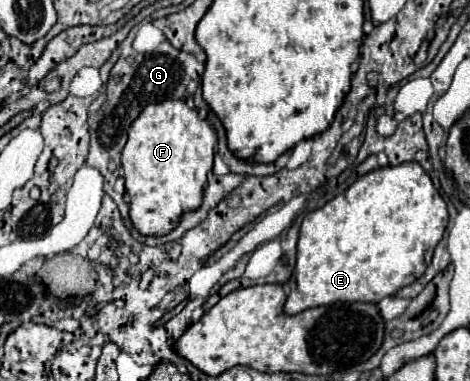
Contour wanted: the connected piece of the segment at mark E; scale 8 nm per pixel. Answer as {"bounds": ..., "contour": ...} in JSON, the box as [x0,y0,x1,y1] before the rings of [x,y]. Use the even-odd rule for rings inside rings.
{"bounds":[284,162,448,314],"contour":[[[418,162],[386,166],[360,176],[342,196],[332,198],[326,206],[308,212],[300,226],[298,256],[292,278],[288,280],[290,294],[284,304],[284,314],[300,314],[308,308],[334,302],[372,302],[378,304],[386,296],[394,296],[400,288],[418,280],[432,260],[434,248],[448,226],[446,202],[434,188],[430,176]]]}

